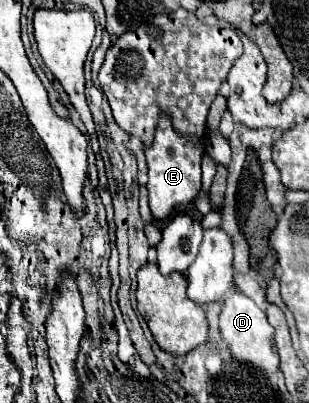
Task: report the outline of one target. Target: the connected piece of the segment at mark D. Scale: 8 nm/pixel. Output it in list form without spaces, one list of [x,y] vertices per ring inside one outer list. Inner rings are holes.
[[[232,290],[224,300],[224,306],[220,312],[220,332],[222,332],[222,338],[228,342],[228,348],[234,358],[244,360],[256,368],[262,368],[268,374],[278,370],[280,358],[274,348],[274,328],[270,326],[266,314],[240,290]]]

